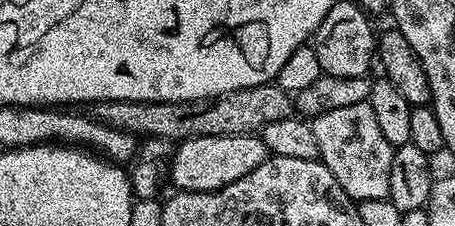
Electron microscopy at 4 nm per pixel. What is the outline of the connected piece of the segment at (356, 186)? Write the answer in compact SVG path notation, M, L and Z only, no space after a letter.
M367 101L354 103L354 107L338 107L334 111L326 111L311 118L310 124L314 139L318 139L319 160L323 161L325 167L334 175L334 179L338 179L342 191L346 191L346 195L352 198L353 202L387 197L390 191L390 163L394 146L386 143L378 122L374 120L374 111L370 111Z

